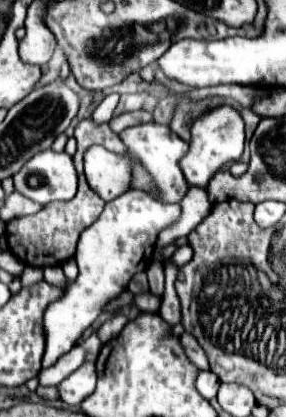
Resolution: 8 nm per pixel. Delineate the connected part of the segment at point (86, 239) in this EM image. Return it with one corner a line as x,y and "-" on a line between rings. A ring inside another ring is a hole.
129,190
105,204
105,210
95,220
95,224
83,230
79,238
77,280
67,286
63,298
51,302
45,310
47,348
43,356
43,368
53,366
63,354
67,354
75,346
85,328
89,328
97,320
103,308
127,290
131,276
147,270
147,266
153,262
157,234
165,226
173,224
179,218
179,214
179,204
161,204
143,190

